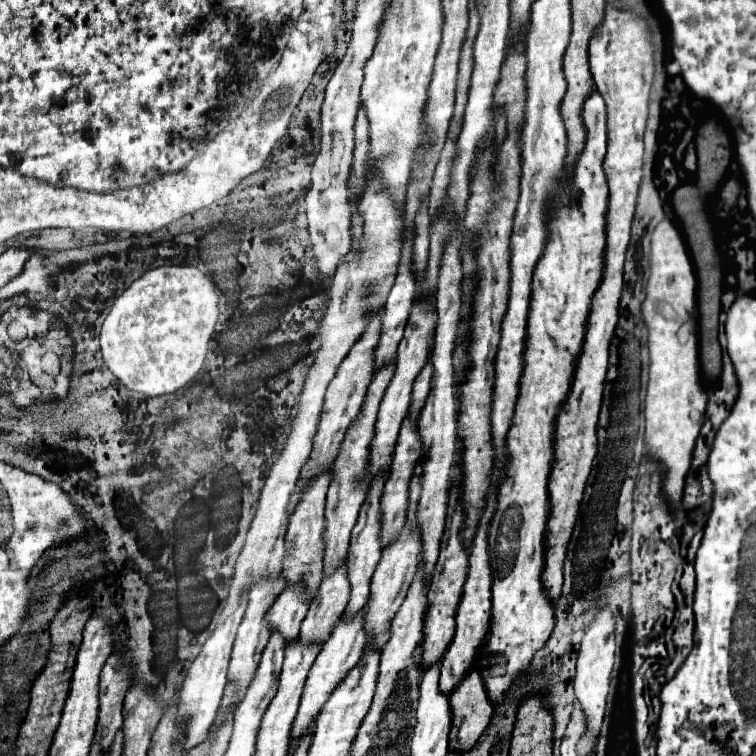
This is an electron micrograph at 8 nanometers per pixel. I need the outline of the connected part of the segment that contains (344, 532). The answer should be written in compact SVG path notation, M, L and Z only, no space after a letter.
M387 365L383 369L379 369L367 389L365 395L365 403L361 407L359 417L351 423L351 427L347 429L345 441L341 445L341 451L333 463L333 479L331 479L331 487L327 493L327 509L325 509L325 533L323 533L323 541L325 541L325 549L323 549L323 573L331 575L337 567L343 565L343 559L347 557L349 551L349 537L351 537L351 529L357 523L357 515L359 509L367 497L365 485L361 483L365 473L367 473L367 455L369 455L369 443L373 439L375 433L375 419L377 419L377 409L379 403L383 399L383 393L387 389L387 383L391 381L395 365Z

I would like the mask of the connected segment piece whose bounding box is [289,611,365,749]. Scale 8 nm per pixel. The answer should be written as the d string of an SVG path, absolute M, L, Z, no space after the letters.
M363 611L357 613L351 621L345 621L341 619L337 623L337 627L333 629L329 641L323 645L323 649L319 651L311 671L309 671L309 677L307 677L307 683L305 683L305 689L303 689L303 697L301 697L301 707L299 707L299 713L295 717L295 723L291 727L291 749L297 745L299 737L307 735L313 731L313 725L319 711L323 709L323 703L329 699L329 695L335 691L335 687L347 677L347 673L359 663L361 655L363 655L363 647L365 647L365 631L363 631Z

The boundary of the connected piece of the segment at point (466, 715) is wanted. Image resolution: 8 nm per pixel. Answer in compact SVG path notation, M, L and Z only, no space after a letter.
M473 669L461 681L461 685L449 695L449 703L451 703L449 751L465 753L475 747L493 715L493 705L485 693L485 685L477 669Z

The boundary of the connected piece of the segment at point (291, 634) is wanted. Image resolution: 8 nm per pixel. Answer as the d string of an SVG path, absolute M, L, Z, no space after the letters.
M303 585L285 589L267 611L267 625L271 633L279 633L285 643L299 637L299 625L307 615L307 593Z

